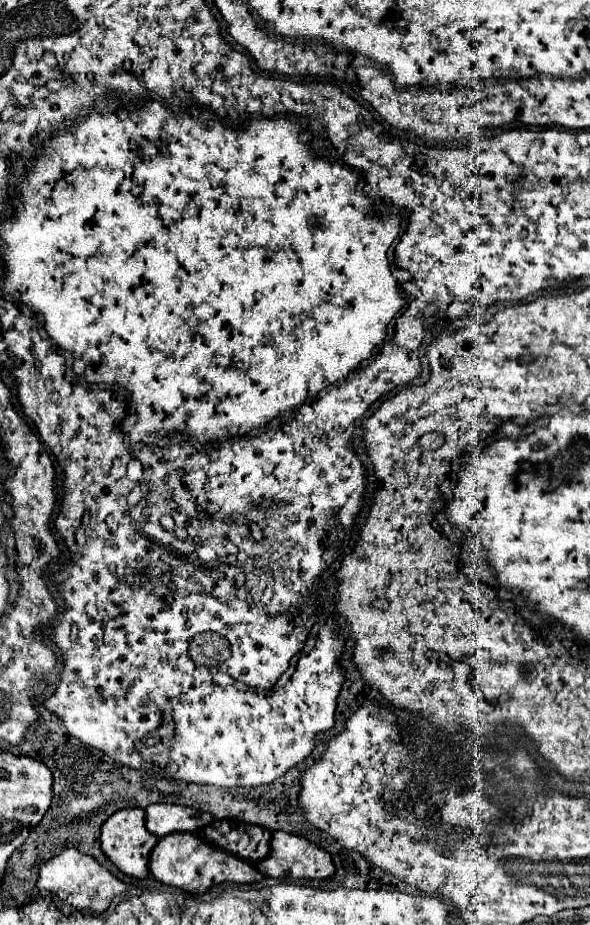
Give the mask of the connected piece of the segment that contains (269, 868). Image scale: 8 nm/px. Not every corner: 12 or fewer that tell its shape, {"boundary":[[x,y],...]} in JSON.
{"boundary":[[272,833],[256,863],[268,877],[326,879],[332,857],[300,835]]}

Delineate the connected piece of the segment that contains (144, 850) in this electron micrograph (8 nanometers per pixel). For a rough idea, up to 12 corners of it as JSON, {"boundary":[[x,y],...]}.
{"boundary":[[122,809],[102,825],[102,851],[126,875],[148,877],[158,837],[144,809]]}

